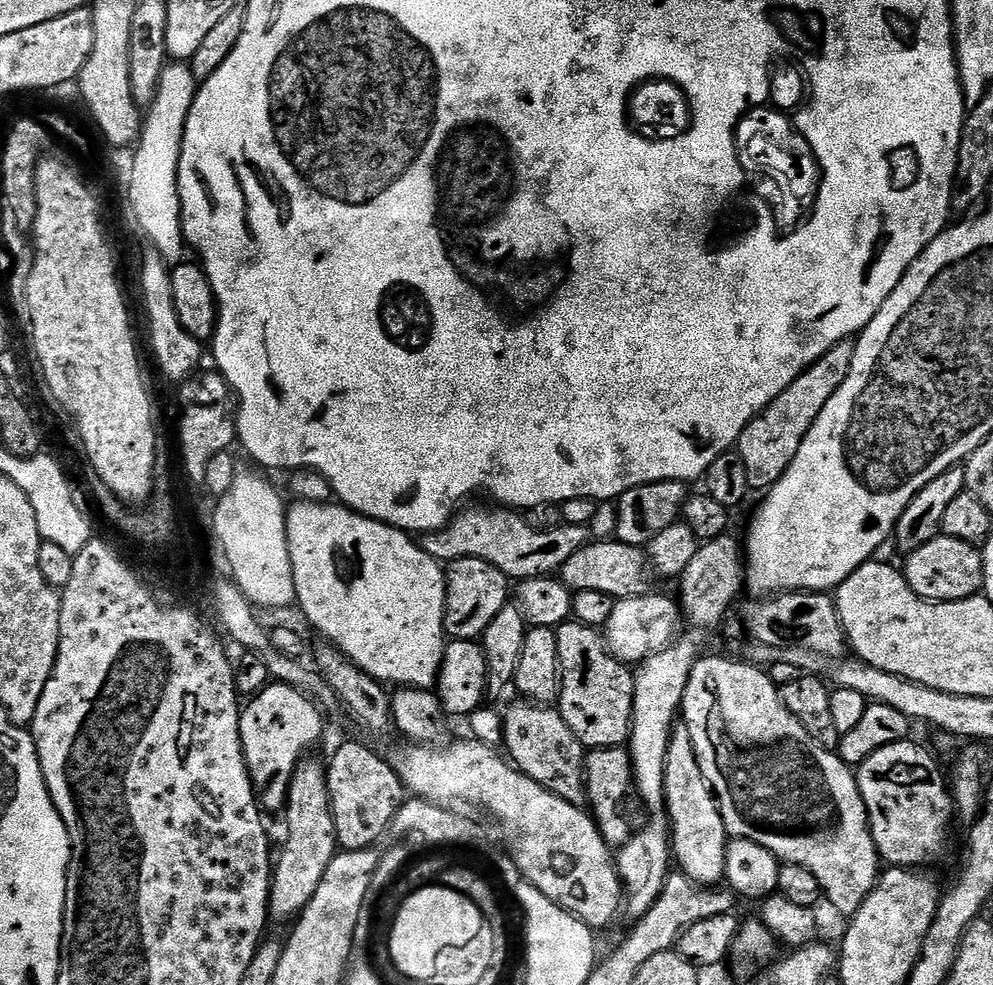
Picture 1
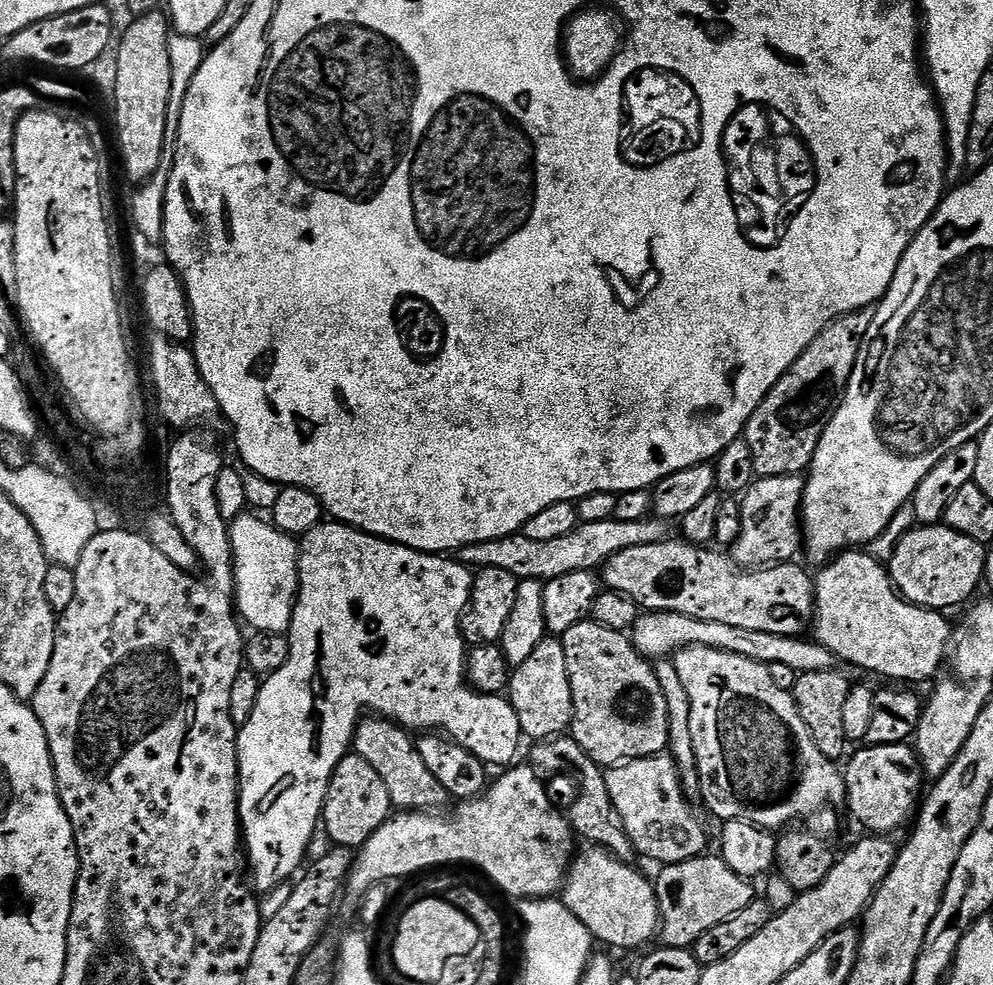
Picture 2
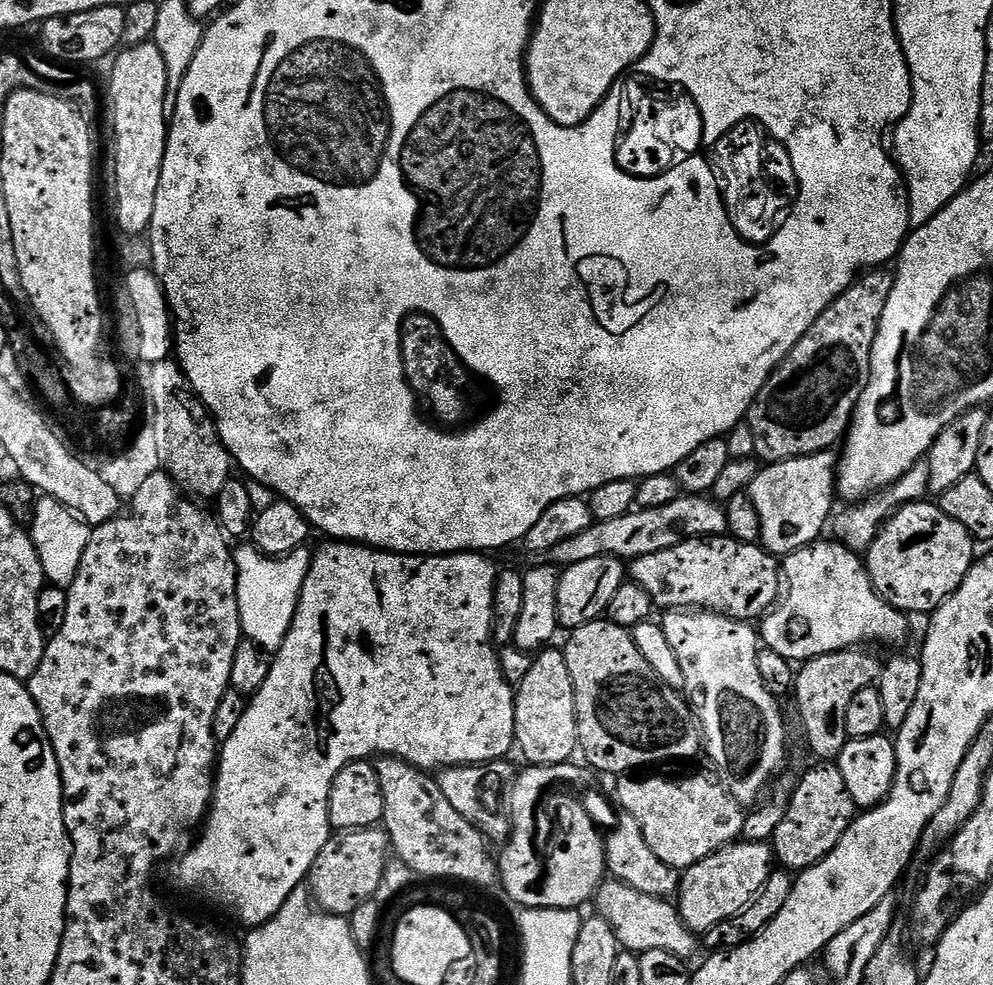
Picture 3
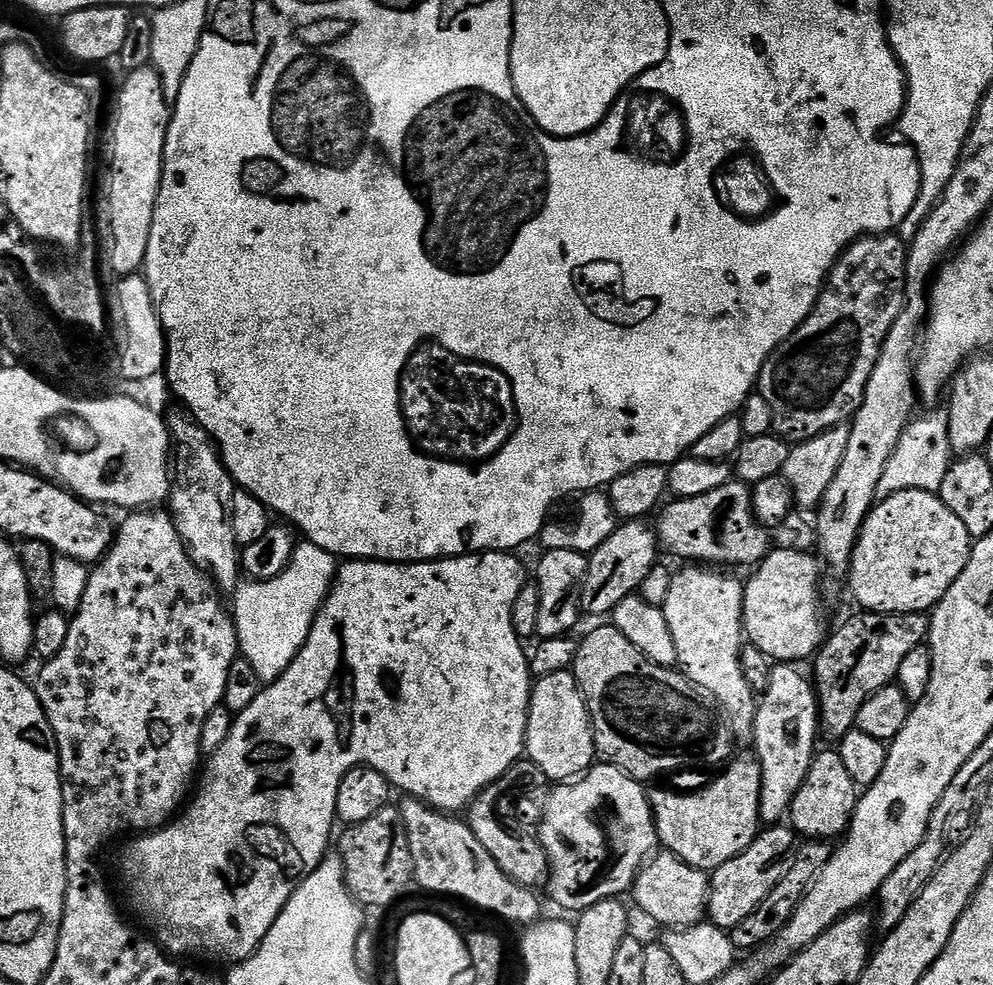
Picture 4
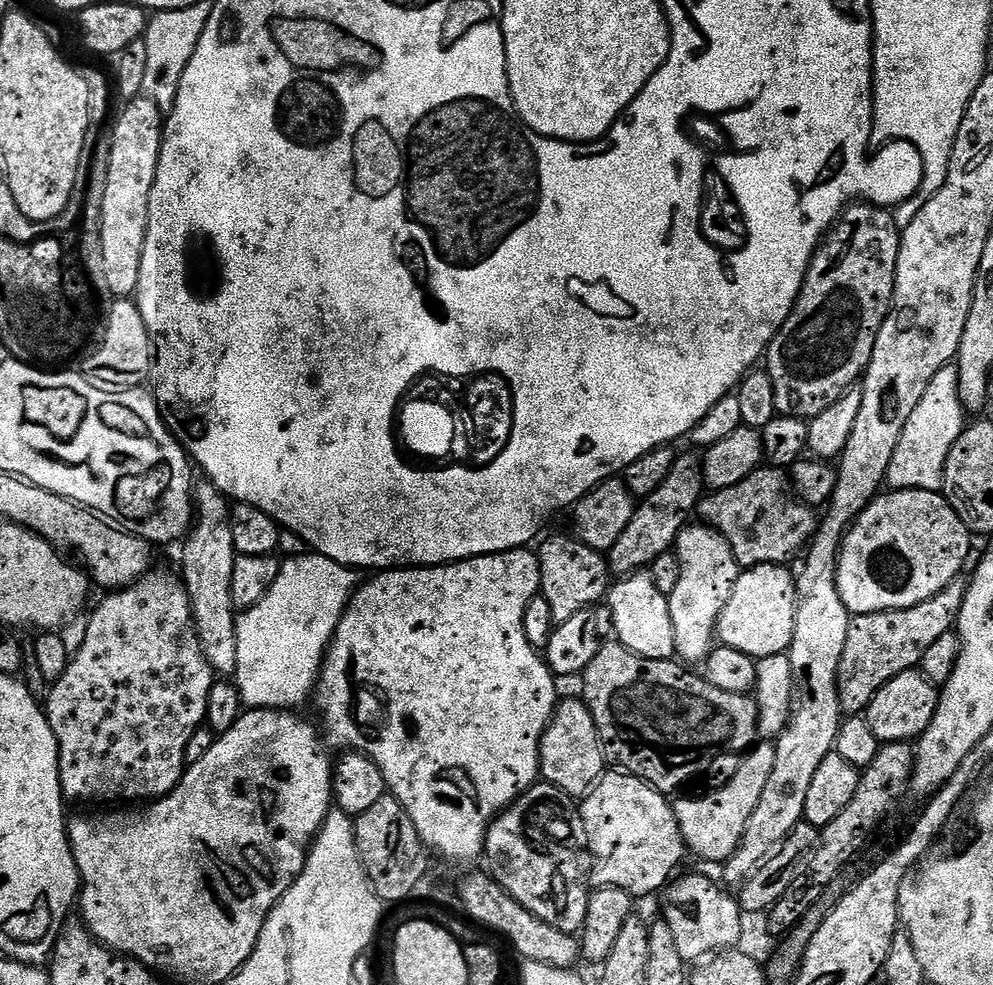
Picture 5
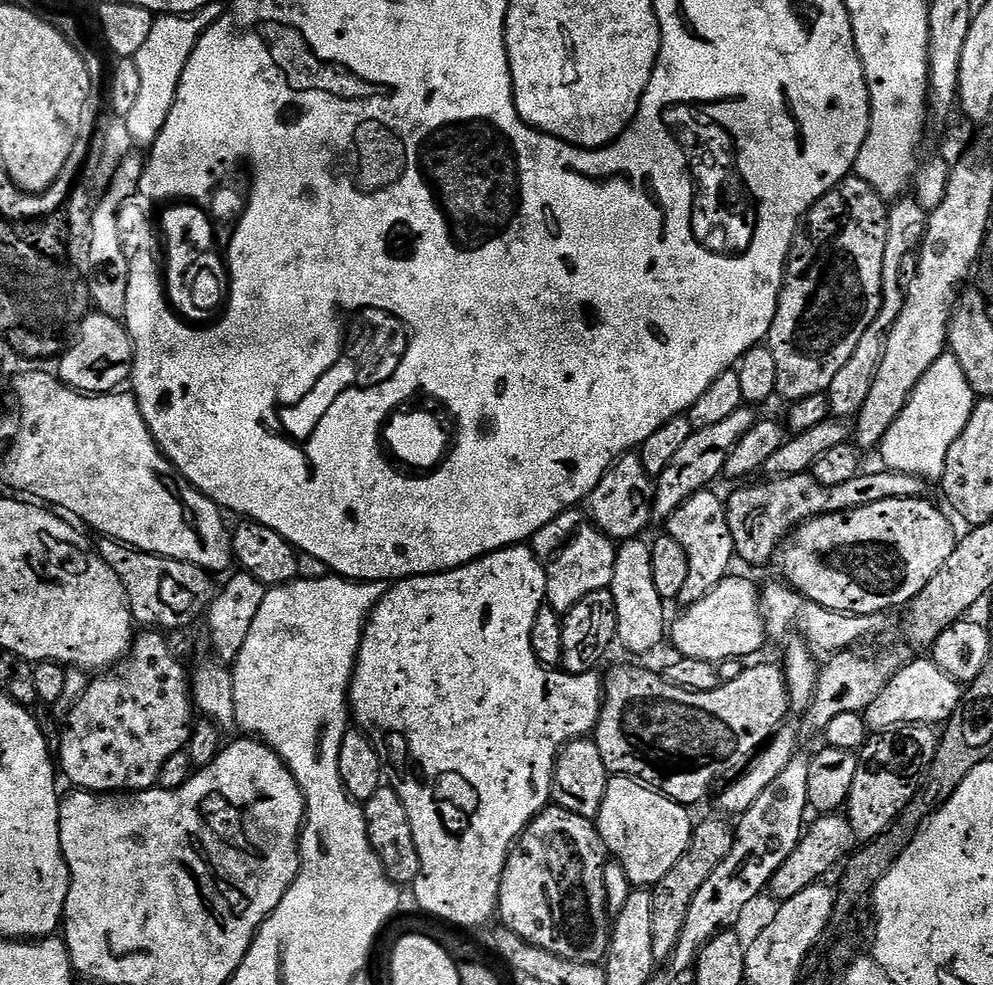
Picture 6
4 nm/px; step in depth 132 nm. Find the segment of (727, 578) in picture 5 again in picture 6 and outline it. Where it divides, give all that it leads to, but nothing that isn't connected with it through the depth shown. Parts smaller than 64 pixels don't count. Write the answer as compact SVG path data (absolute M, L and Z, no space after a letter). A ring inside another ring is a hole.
M712 490L696 492L686 498L686 502L678 506L678 510L674 510L672 517L666 521L666 532L674 538L674 542L682 545L682 550L686 550L686 558L690 558L690 571L682 586L679 603L684 606L696 604L733 571L732 560L734 561L736 556L736 547L730 534L725 501L719 500Z

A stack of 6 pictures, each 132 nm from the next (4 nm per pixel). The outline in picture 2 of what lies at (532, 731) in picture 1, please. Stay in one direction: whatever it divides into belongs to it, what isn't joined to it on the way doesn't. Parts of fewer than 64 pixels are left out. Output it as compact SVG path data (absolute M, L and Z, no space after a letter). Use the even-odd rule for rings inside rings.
M565 734L557 736L551 740L541 740L533 743L531 767L537 772L548 776L569 776L576 780L580 787L580 797L566 808L568 824L572 827L573 833L580 836L589 845L603 848L604 851L612 853L619 860L631 861L637 855L636 847L630 842L618 814L614 810L614 804L610 802L610 792L606 790L605 769L596 764L588 757L586 750L578 746L578 742L573 740L571 735Z

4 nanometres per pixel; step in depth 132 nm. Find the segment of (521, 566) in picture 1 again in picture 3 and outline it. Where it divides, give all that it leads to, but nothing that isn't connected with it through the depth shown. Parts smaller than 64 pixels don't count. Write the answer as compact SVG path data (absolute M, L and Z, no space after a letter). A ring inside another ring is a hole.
M682 494L666 506L640 508L622 514L622 518L610 518L610 522L594 522L590 530L582 530L575 538L566 538L550 553L551 563L567 566L574 562L587 562L589 558L616 556L625 562L642 558L646 554L658 554L658 550L670 550L678 542L699 536L722 536L728 532L728 514L723 503L704 494Z

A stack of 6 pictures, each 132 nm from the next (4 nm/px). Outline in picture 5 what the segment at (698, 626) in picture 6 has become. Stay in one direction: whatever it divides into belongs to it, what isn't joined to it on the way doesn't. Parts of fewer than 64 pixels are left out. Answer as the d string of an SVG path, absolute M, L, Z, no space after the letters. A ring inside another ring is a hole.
M763 564L757 568L746 568L741 571L738 582L734 586L734 590L730 594L730 598L724 602L724 609L720 612L720 617L716 623L715 635L718 637L720 644L730 646L734 650L742 650L742 654L751 656L757 661L766 658L768 655L782 655L787 653L788 647L792 645L794 638L794 614L796 613L796 581L793 573L783 564Z

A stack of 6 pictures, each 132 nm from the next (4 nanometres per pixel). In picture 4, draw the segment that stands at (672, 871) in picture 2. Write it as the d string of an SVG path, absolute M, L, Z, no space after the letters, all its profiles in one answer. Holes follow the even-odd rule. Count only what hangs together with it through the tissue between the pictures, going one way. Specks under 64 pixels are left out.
M768 826L756 837L755 842L742 854L730 858L730 862L722 862L716 871L711 873L708 885L707 919L719 928L731 930L758 910L761 902L768 897L770 890L778 886L784 871L798 848L798 836L791 827Z

